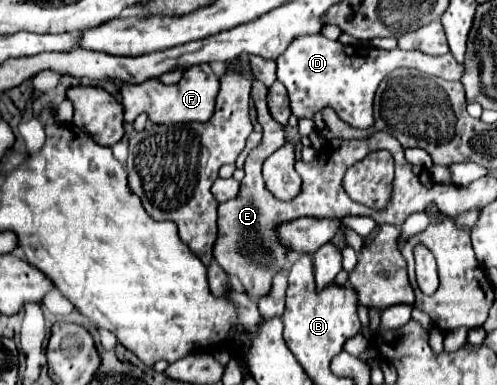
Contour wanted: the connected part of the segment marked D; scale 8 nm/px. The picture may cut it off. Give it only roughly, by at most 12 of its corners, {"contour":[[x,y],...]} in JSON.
{"contour":[[298,37],[276,59],[292,113],[330,105],[374,125],[378,83],[398,67],[460,81],[448,53]]}

